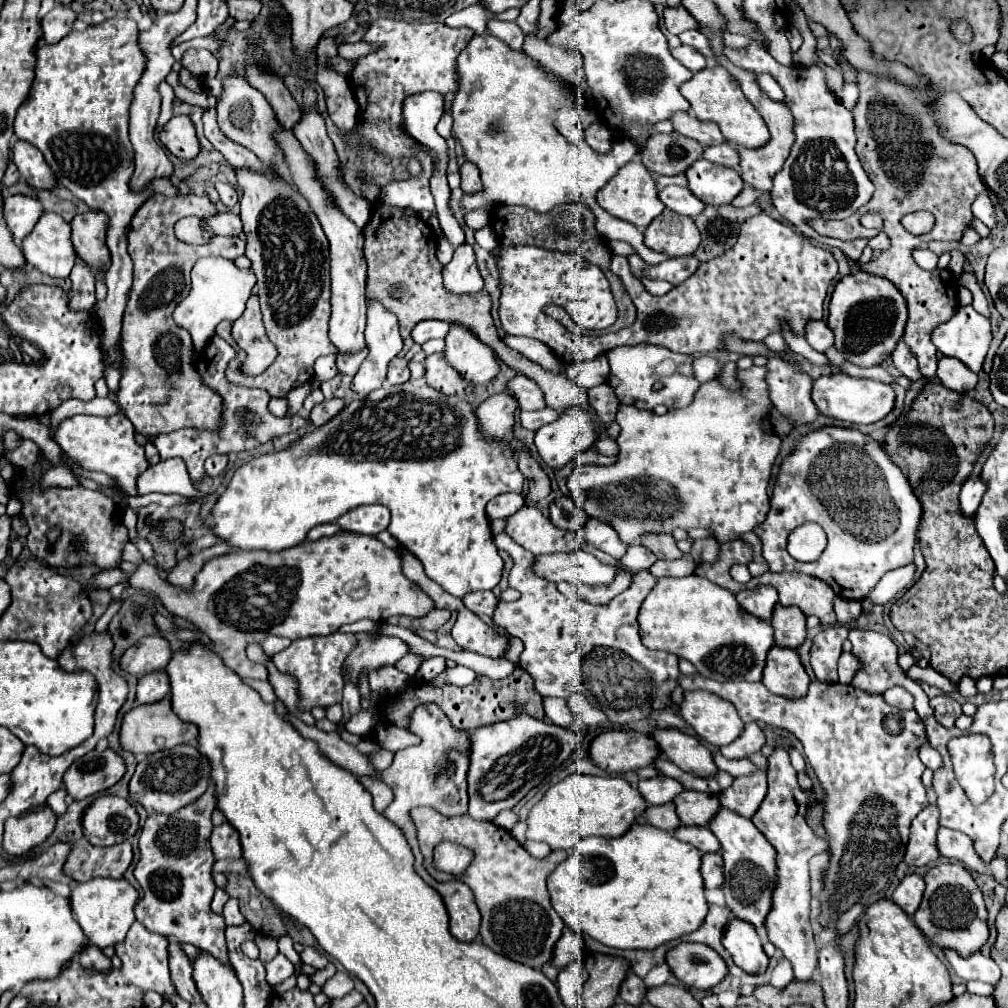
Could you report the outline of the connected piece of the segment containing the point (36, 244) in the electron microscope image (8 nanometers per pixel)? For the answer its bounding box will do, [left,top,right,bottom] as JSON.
[21,212,77,278]

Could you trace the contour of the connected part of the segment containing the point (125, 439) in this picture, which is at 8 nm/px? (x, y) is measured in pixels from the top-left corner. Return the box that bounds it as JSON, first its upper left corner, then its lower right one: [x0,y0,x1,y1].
[54,414,149,496]

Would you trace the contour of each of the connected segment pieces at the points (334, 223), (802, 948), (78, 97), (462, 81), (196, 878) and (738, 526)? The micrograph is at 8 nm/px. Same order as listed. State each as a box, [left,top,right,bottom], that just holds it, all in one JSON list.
[[275,128,367,352],[751,748,827,982],[15,18,178,364],[451,34,667,264],[135,786,231,968],[569,366,781,544]]

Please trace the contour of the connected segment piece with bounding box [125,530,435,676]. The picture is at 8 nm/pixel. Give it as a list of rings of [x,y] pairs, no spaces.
[[[341,530],[335,536],[319,538],[317,542],[305,542],[283,552],[239,550],[213,558],[205,562],[205,566],[197,572],[195,586],[189,594],[183,592],[179,586],[161,580],[157,576],[157,568],[141,560],[141,552],[135,544],[125,546],[125,562],[137,564],[137,572],[129,578],[129,584],[133,588],[155,592],[171,614],[193,622],[201,632],[209,636],[211,644],[207,646],[207,650],[221,656],[221,660],[241,676],[247,676],[247,672],[251,672],[251,666],[245,664],[245,646],[249,642],[263,642],[267,634],[277,634],[291,640],[307,636],[327,636],[331,632],[337,632],[343,624],[361,618],[369,618],[381,624],[389,616],[421,618],[435,608],[433,600],[403,574],[403,560],[399,552],[361,532]]]

